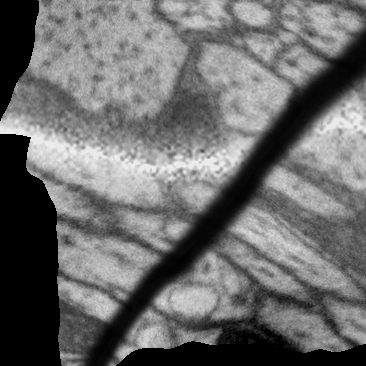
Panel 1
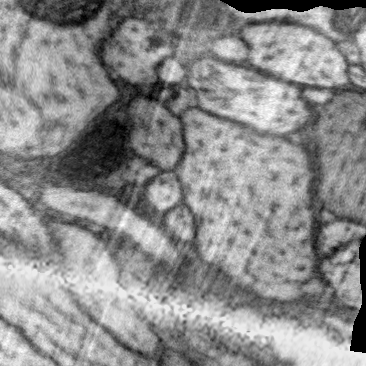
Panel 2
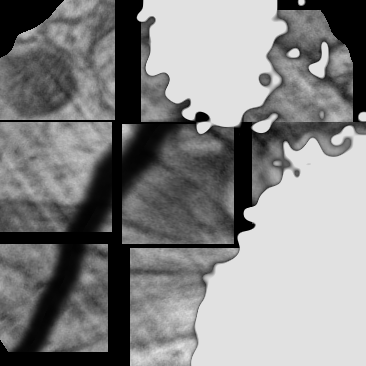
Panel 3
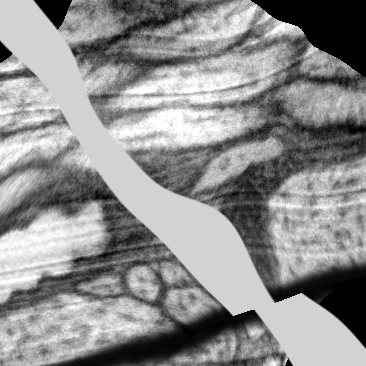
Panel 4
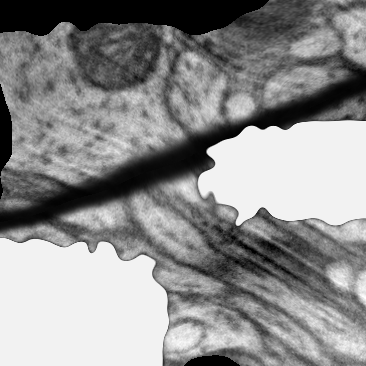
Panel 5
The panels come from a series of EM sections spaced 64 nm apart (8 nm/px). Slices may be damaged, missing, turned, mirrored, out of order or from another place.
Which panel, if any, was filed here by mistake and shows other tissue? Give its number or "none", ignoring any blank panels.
none

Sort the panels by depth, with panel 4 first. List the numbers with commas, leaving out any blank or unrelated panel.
4, 3, 2, 5, 1

